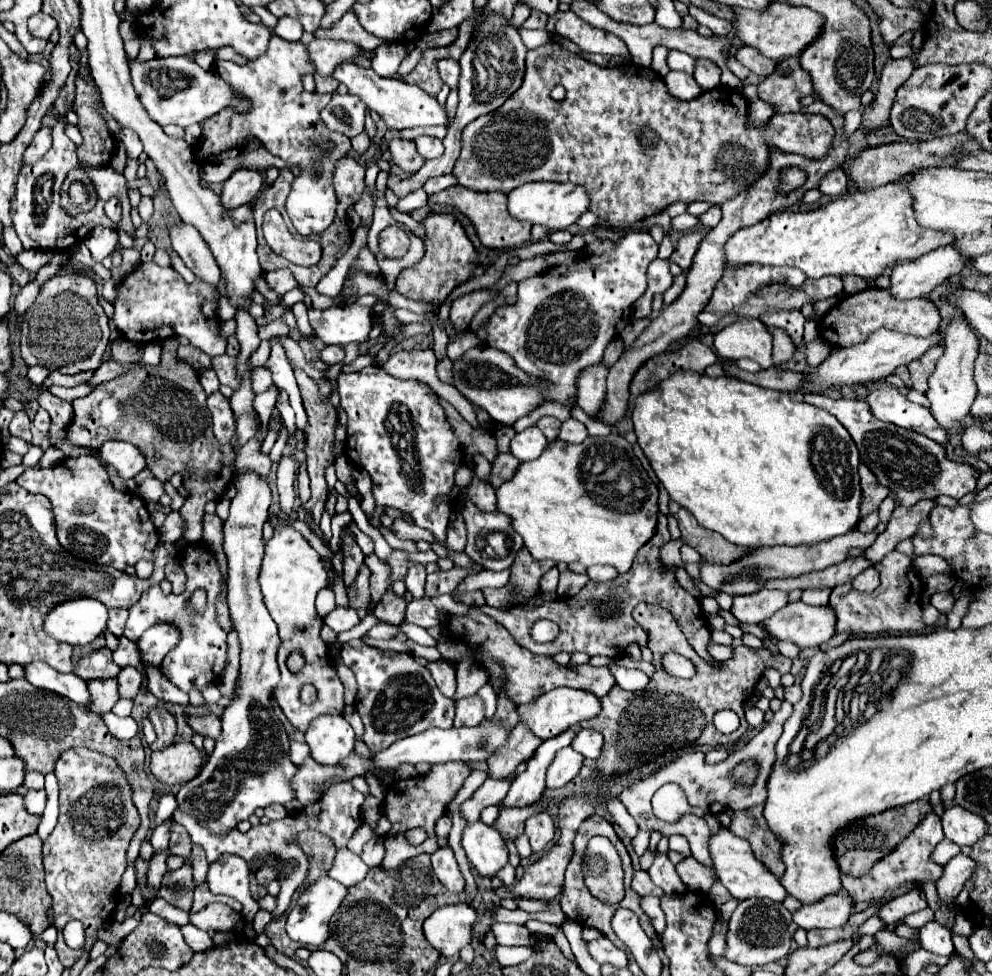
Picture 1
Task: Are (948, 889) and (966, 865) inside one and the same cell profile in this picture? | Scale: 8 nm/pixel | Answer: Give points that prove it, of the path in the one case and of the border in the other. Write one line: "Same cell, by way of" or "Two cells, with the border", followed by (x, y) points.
Same cell, by way of (950, 873)

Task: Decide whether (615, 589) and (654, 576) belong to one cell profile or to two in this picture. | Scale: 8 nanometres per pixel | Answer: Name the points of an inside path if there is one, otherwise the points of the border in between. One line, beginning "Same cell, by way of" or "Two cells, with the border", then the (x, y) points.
Same cell, by way of (647, 587)

